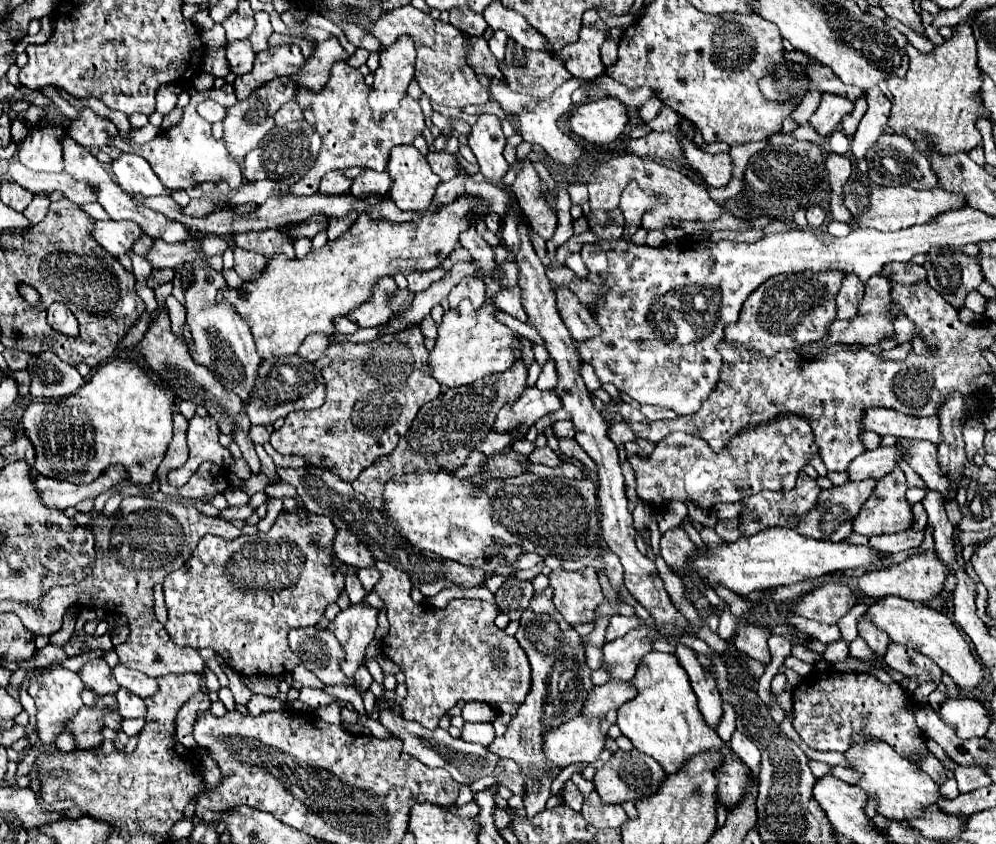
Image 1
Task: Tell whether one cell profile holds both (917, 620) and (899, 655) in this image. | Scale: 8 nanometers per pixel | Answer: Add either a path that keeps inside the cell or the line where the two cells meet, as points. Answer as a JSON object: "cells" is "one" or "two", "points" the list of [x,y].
{"cells":"two","points":[[889,642],[916,649],[916,651],[934,661],[943,671],[943,674]]}

